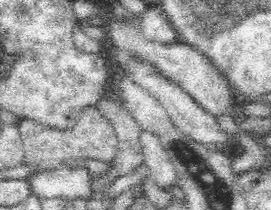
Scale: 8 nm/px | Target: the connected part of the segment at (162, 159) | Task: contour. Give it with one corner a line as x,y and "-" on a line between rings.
140,132
140,146
142,146
142,156
144,156
144,164
148,166
148,174
152,176
156,188
160,190
172,190
176,186
180,186
178,174
170,164
170,158
166,156
164,148
160,146
160,140
150,134
150,132

